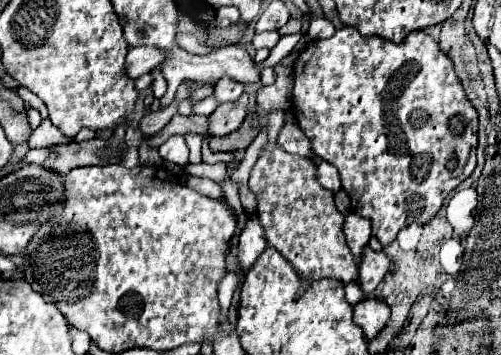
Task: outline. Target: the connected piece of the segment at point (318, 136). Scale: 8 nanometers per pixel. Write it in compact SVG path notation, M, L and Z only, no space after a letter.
M344 26L344 28L336 30L336 34L332 38L312 40L302 50L302 54L294 62L292 70L294 70L292 110L294 110L294 114L300 122L300 128L304 130L306 138L310 140L312 152L338 168L342 188L354 198L354 212L372 220L372 234L380 240L380 244L386 246L386 244L394 242L400 228L404 228L412 222L426 224L432 216L438 214L438 210L442 208L444 198L462 180L466 180L474 172L474 168L476 168L476 156L474 154L476 154L476 146L478 146L478 136L476 136L476 132L478 132L478 112L472 106L472 102L468 100L468 96L464 94L462 82L460 82L460 78L454 70L452 58L446 52L440 50L438 42L432 36L428 36L424 32L412 32L412 34L408 34L408 38L404 42L392 44L392 42L384 42L384 38L376 38L376 36L364 38L354 26Z

